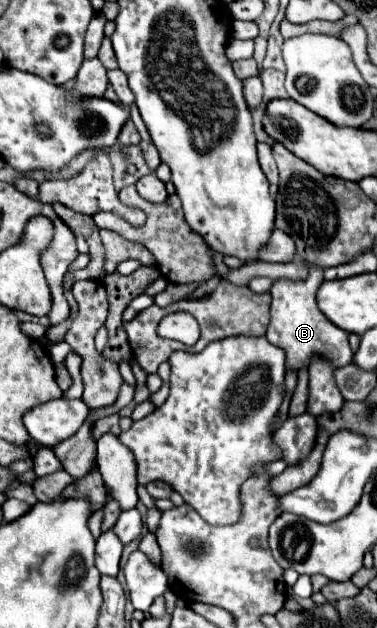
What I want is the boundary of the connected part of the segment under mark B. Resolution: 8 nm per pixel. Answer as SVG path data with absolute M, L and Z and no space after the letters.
M307 264L307 278L305 280L275 280L273 288L271 288L271 324L267 330L267 340L279 348L285 350L287 354L287 368L299 370L301 366L309 364L309 358L313 354L321 354L327 356L337 368L345 366L353 360L353 352L349 348L349 340L347 340L347 332L343 332L341 328L335 328L335 324L331 324L331 320L327 320L327 316L323 316L319 312L317 306L317 290L323 284L323 268L319 268L317 264Z

